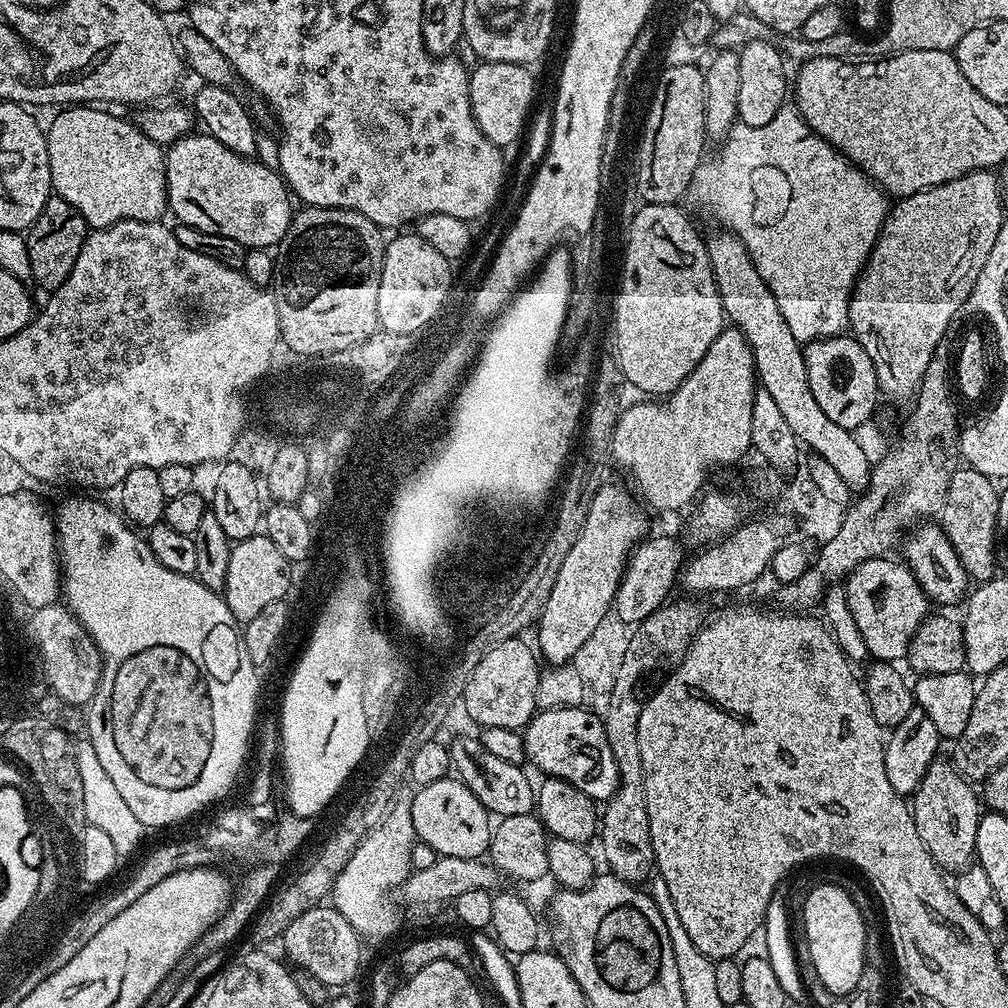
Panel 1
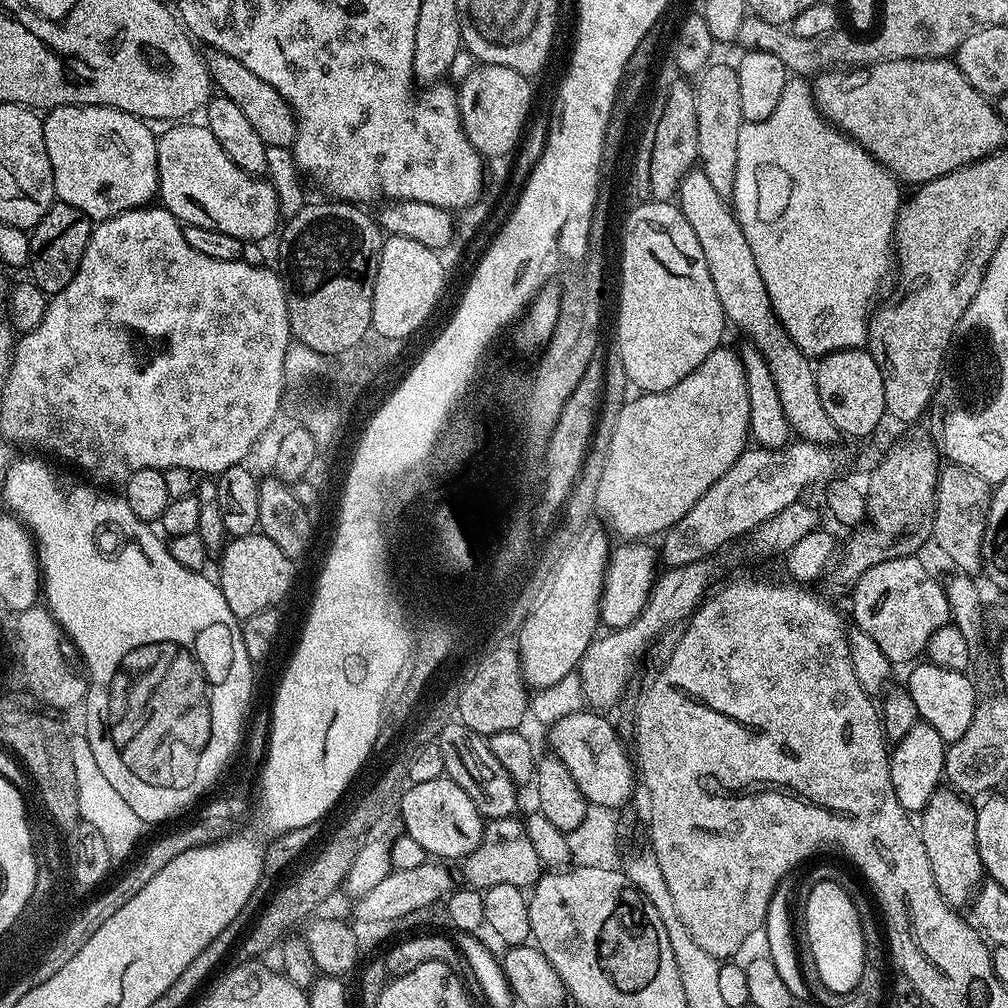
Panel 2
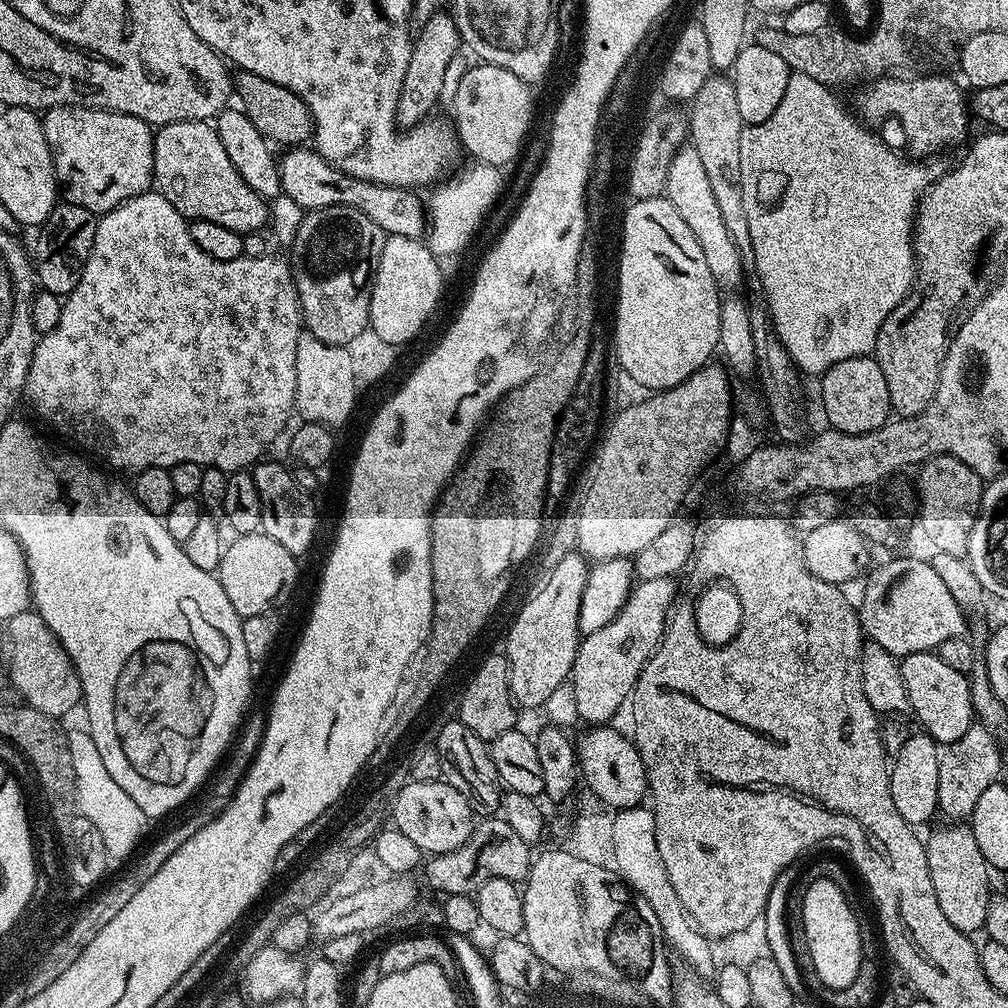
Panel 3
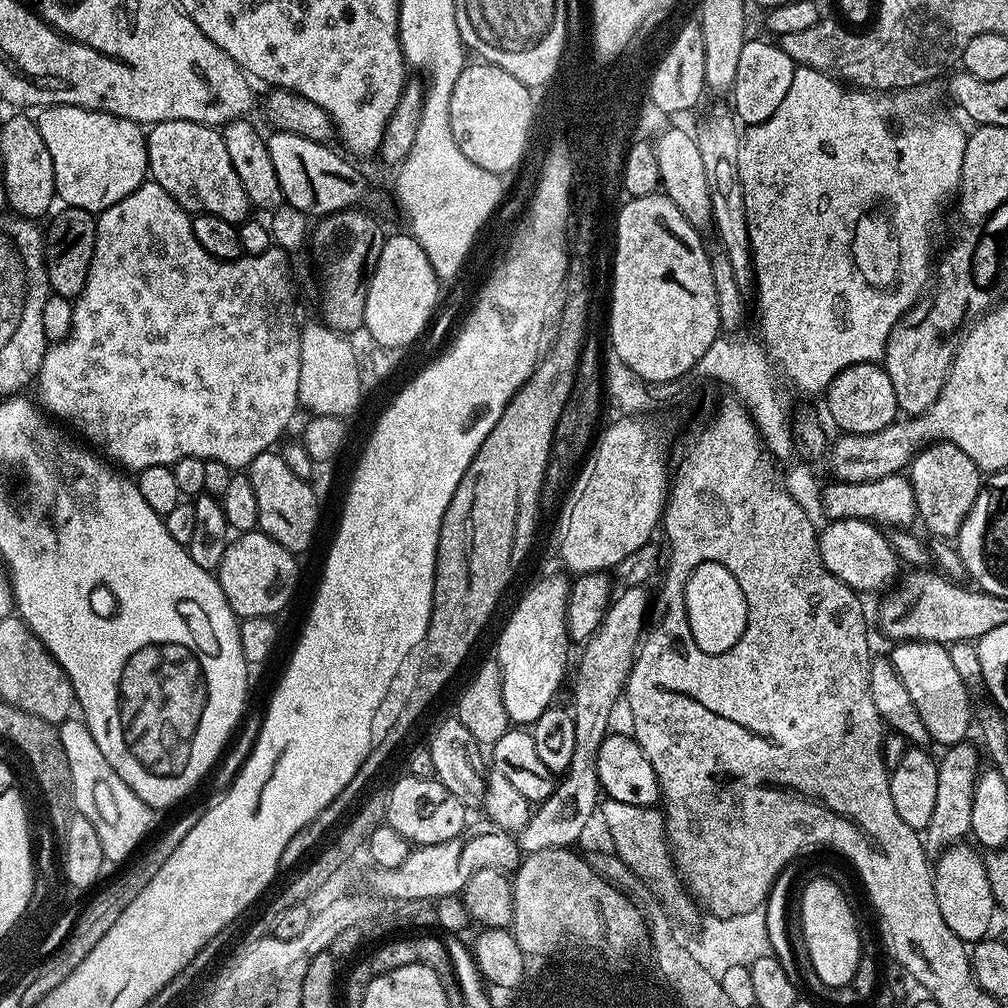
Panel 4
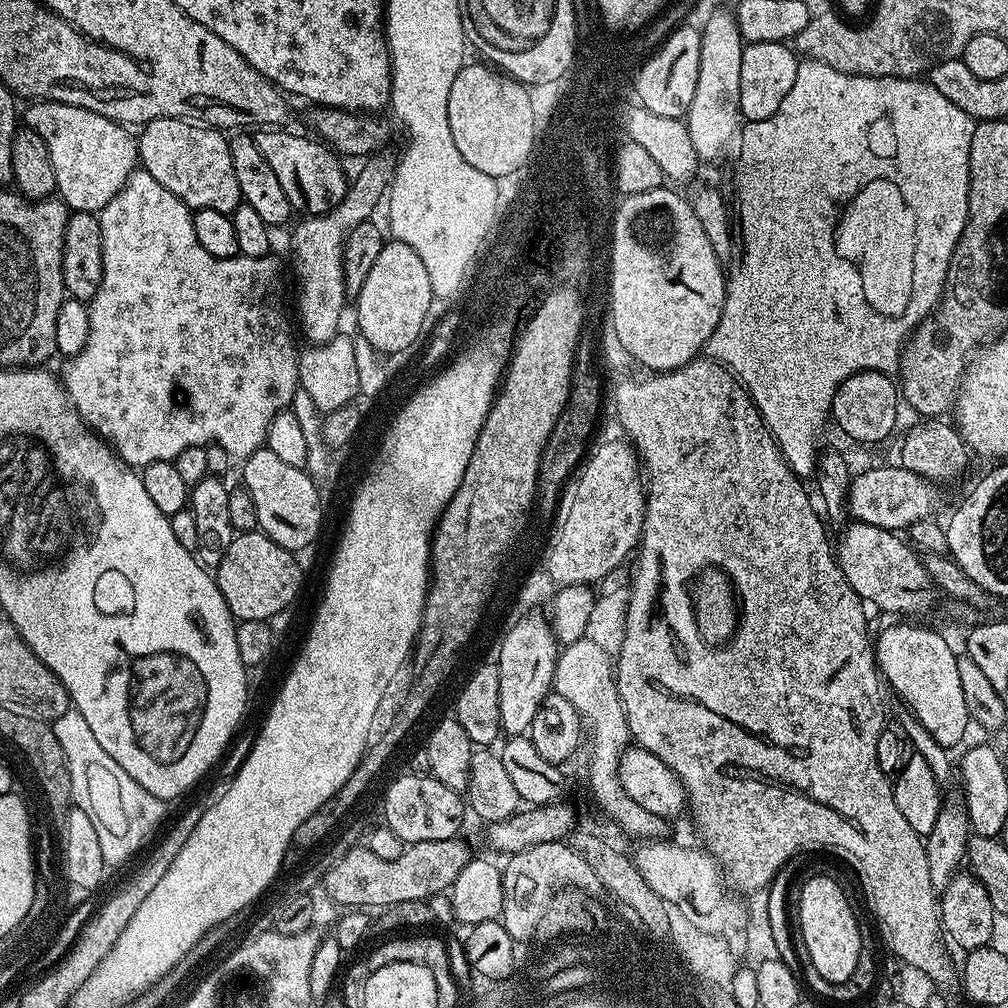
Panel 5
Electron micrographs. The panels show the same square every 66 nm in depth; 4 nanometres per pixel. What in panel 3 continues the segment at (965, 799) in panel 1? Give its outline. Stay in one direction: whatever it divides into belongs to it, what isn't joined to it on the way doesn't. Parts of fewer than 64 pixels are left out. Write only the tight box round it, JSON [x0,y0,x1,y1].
[926,822,994,934]

